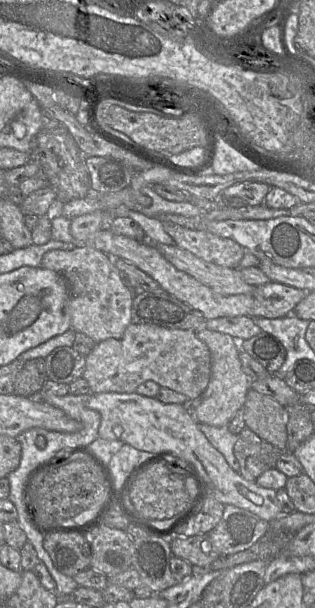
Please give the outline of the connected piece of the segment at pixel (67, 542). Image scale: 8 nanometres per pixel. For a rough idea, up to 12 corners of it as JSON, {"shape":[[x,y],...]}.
{"shape":[[79,533],[43,540],[54,566],[74,577],[90,568],[91,545]]}

